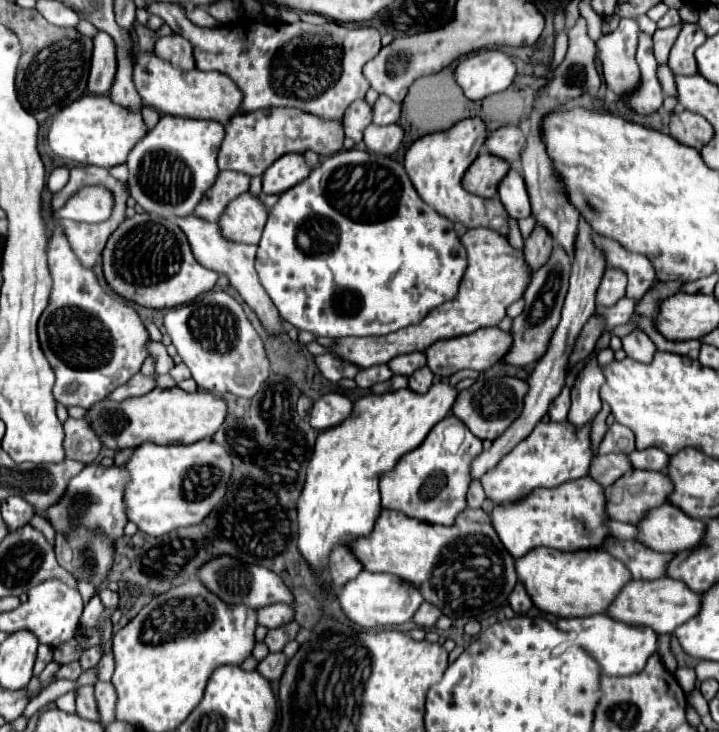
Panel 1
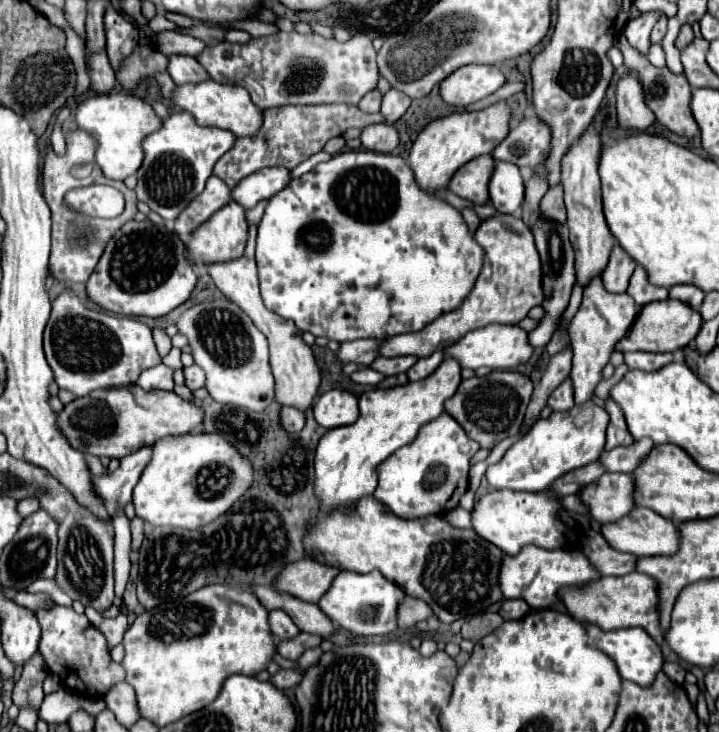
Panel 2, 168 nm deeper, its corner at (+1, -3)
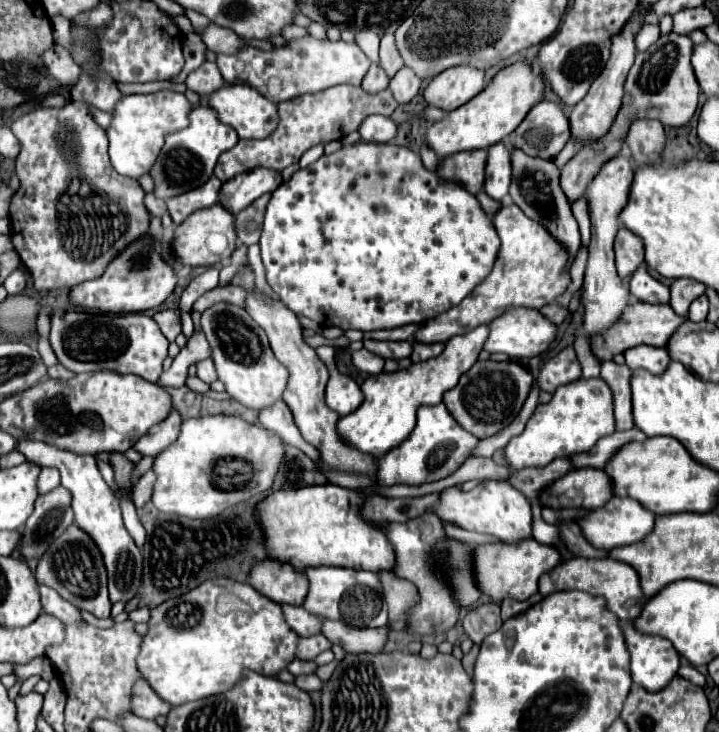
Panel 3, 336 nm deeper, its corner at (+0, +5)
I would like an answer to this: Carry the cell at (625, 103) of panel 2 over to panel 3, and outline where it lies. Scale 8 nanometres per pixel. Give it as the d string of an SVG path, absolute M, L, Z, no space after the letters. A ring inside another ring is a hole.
M635 119L625 137L631 147L635 165L659 161L659 153L665 145L665 131L659 121L653 119Z

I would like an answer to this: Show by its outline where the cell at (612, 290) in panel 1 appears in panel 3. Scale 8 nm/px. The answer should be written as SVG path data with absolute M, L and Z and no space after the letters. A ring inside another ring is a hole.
M619 229L615 237L615 263L621 279L629 277L643 263L643 243L627 229Z

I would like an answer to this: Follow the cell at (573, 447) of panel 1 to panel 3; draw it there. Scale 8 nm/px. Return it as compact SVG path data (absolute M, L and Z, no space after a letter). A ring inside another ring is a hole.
M579 379L571 385L561 385L547 405L539 405L521 435L513 437L505 447L505 463L519 471L527 467L545 467L555 457L573 457L591 449L601 437L615 431L613 399L605 381Z

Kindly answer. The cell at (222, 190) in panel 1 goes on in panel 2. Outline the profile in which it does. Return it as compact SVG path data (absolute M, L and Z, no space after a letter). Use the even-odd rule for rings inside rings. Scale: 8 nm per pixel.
M212 175L206 183L206 189L194 201L190 201L190 205L178 215L174 225L176 233L178 235L192 233L198 225L202 225L208 217L212 217L218 209L222 209L228 203L230 203L230 187L222 179Z

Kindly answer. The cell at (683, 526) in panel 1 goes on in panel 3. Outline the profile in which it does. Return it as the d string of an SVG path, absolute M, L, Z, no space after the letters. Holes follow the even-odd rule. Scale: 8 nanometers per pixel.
M613 497L603 509L595 509L589 511L589 515L585 519L579 521L585 537L599 549L615 549L615 547L623 547L623 545L633 545L643 541L647 535L651 535L651 529L655 529L655 513L651 513L649 509L645 509L643 505L639 505L639 501L635 499L621 499L621 497Z

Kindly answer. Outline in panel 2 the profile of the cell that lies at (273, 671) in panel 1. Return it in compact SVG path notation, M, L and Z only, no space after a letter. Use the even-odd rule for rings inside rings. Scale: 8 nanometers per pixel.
M282 669L280 673L276 673L276 675L272 677L272 683L274 683L278 689L294 689L300 681L302 681L302 675L296 673L296 671L290 671L290 669Z

